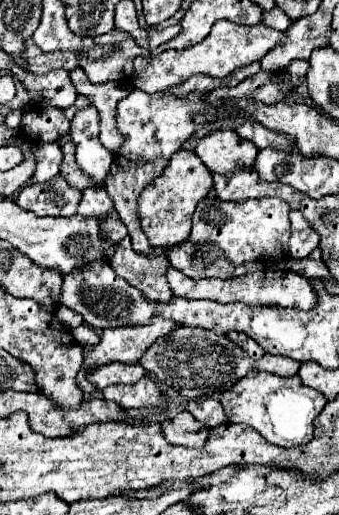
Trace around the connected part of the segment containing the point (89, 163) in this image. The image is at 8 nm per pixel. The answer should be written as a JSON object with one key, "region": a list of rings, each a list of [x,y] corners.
{"region":[[[94,106],[78,110],[70,126],[70,140],[76,144],[76,162],[80,170],[96,180],[104,180],[112,164],[112,154],[100,144],[98,122],[100,116]]]}

